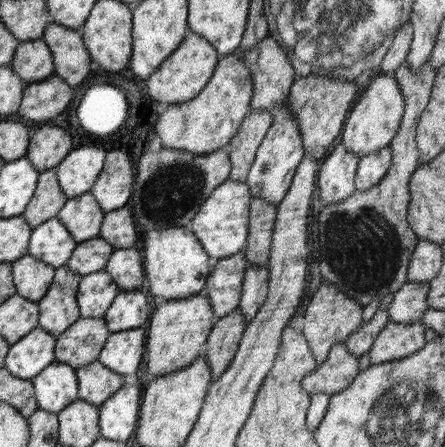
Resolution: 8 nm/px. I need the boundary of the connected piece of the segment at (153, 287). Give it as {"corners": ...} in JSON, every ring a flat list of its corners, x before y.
{"corners":[[169,227,142,231,145,247,143,267,149,293,163,299,185,299,204,292,213,261,190,227]]}

